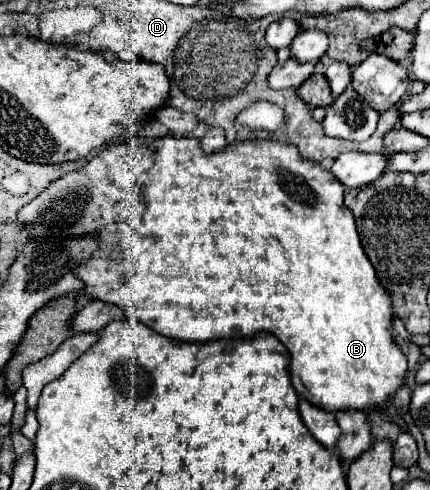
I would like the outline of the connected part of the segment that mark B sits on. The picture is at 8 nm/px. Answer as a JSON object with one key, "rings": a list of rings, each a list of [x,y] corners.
{"rings":[[[161,137],[159,141],[147,145],[141,141],[125,141],[121,145],[107,147],[101,155],[93,157],[79,171],[67,173],[65,177],[51,183],[37,199],[25,205],[19,211],[21,223],[31,223],[31,239],[47,239],[51,231],[57,231],[59,237],[81,237],[87,231],[101,237],[101,249],[89,261],[89,265],[77,267],[77,277],[87,285],[83,295],[101,299],[105,303],[115,303],[127,311],[135,321],[151,327],[153,331],[179,339],[179,341],[215,341],[225,337],[253,339],[259,333],[273,333],[291,353],[291,383],[295,391],[305,397],[309,403],[325,409],[327,413],[339,411],[385,411],[391,405],[391,397],[403,387],[407,373],[407,357],[393,339],[393,297],[387,289],[381,289],[377,273],[367,259],[363,245],[359,241],[355,219],[343,205],[345,187],[321,165],[303,161],[297,147],[279,141],[245,141],[227,145],[219,153],[203,153],[197,139],[179,139],[179,137]]]}

